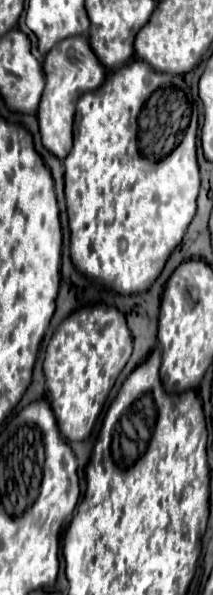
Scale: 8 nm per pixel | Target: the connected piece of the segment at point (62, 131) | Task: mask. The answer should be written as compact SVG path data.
M74 36L58 42L44 60L44 76L46 76L46 88L40 100L38 108L38 122L40 122L40 134L42 144L46 150L50 150L58 160L64 160L72 146L72 124L74 124L74 112L76 102L84 92L96 90L104 78L106 70L98 62L96 54L92 52L86 36Z

